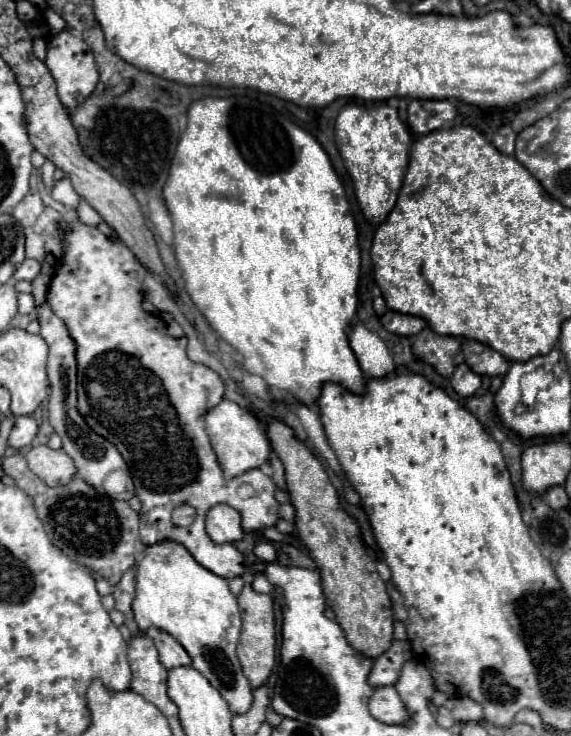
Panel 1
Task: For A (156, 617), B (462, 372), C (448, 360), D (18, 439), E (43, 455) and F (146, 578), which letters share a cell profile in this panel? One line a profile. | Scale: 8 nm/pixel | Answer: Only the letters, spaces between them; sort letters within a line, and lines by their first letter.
A F
B
C
D
E

